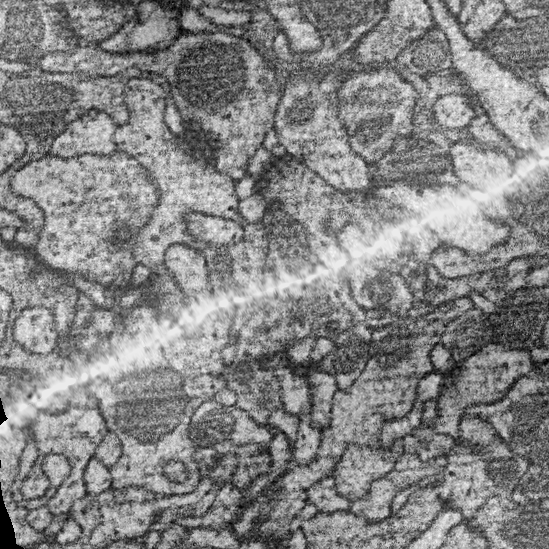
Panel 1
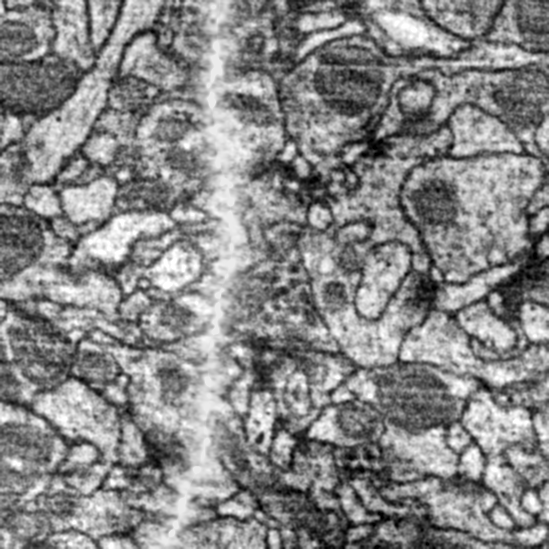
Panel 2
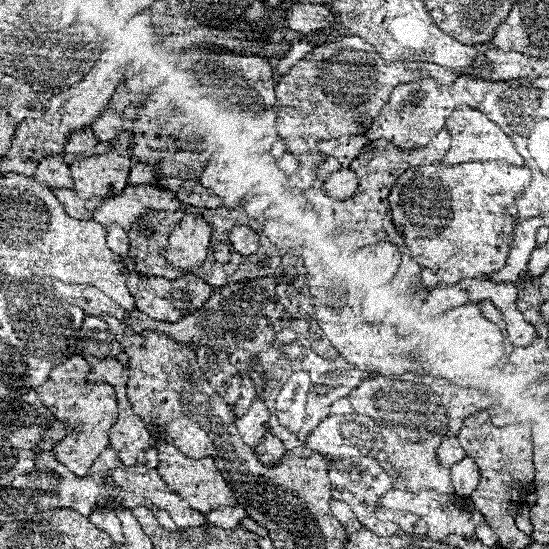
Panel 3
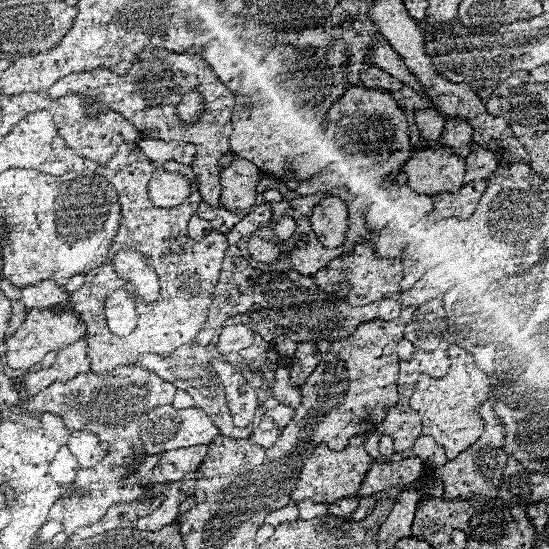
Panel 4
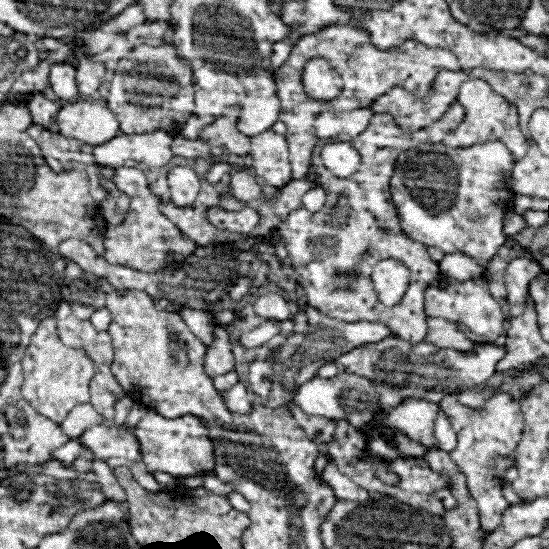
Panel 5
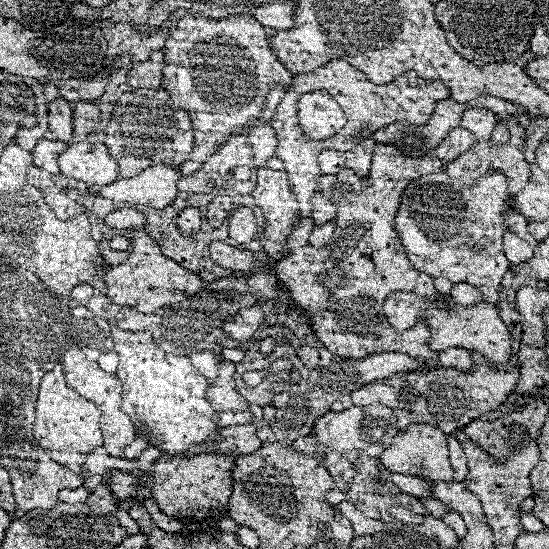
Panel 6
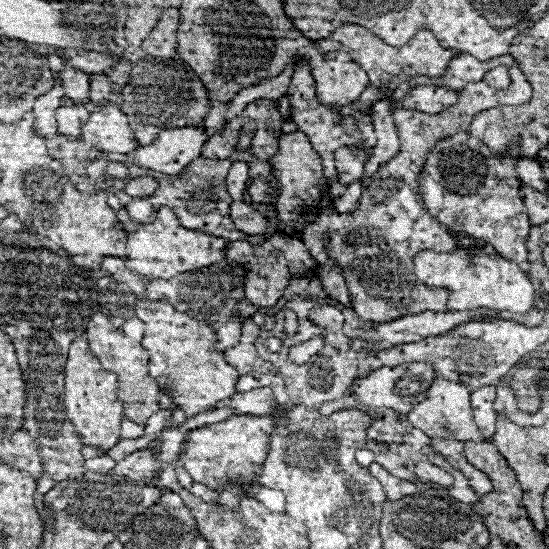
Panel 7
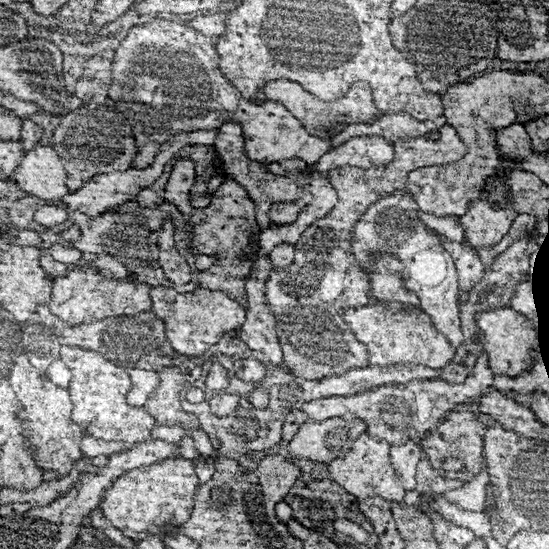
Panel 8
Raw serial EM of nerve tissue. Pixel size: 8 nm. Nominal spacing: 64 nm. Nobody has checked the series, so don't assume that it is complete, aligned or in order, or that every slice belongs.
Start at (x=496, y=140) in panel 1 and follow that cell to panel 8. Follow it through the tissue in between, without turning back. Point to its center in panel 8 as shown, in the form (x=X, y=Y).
(x=7, y=126)

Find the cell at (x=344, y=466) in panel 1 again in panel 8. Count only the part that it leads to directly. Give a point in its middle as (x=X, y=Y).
(x=158, y=500)

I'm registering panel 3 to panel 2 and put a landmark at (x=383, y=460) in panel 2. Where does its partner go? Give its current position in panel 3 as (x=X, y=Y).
(x=377, y=472)

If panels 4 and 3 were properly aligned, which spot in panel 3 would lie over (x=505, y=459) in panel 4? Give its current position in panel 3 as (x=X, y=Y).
(x=23, y=476)

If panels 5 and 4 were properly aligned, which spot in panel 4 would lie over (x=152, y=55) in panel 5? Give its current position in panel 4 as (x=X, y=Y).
(x=372, y=102)

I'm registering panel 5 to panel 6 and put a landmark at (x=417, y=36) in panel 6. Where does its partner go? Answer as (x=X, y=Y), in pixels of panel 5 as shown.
(x=419, y=6)

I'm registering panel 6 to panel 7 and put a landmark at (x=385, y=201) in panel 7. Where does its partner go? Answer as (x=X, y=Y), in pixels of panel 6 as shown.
(x=362, y=241)

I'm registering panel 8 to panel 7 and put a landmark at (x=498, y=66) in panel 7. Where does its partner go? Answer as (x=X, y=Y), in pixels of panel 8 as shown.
(x=434, y=124)

